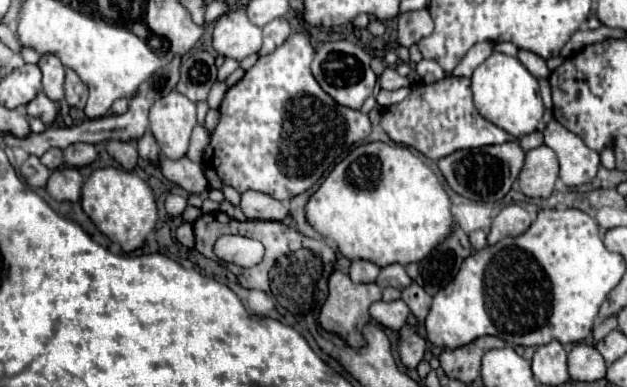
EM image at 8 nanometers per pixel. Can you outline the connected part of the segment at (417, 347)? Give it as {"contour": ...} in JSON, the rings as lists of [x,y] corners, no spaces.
{"contour":[[[409,335],[401,345],[399,345],[399,357],[401,357],[401,363],[407,367],[407,369],[415,369],[421,359],[425,355],[425,339],[419,337],[419,335]]]}

